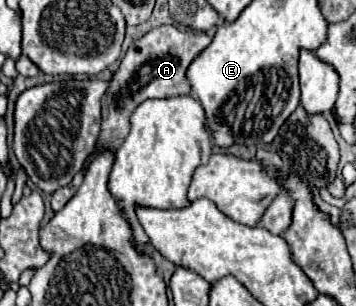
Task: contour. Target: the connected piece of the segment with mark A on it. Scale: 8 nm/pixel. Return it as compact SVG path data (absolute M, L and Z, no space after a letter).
M161 25L157 29L151 29L147 35L143 35L141 39L131 43L131 47L127 49L119 69L113 73L111 81L109 81L109 87L103 95L101 135L99 135L99 141L95 145L95 151L87 157L87 163L73 177L71 185L65 185L65 187L61 187L53 193L53 199L51 199L53 211L59 211L77 193L79 185L83 183L85 171L91 165L91 161L97 157L97 153L101 153L101 151L115 153L121 147L123 139L129 133L129 117L137 109L137 105L141 105L147 99L155 99L155 97L175 97L175 95L189 95L191 93L191 83L187 79L187 69L193 63L193 59L203 49L209 47L209 43L211 43L211 37L207 33L179 31L173 25Z

